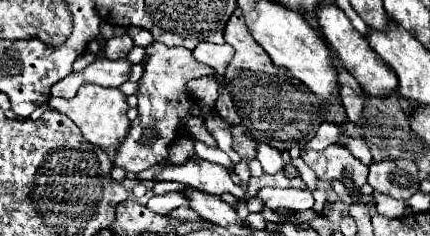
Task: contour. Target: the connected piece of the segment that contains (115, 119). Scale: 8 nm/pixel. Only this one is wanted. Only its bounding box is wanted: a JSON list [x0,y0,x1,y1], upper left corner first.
[49,84,129,150]

